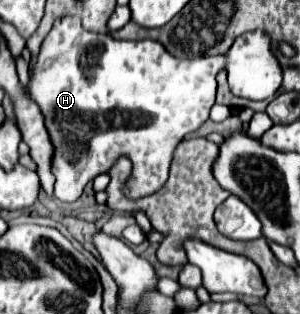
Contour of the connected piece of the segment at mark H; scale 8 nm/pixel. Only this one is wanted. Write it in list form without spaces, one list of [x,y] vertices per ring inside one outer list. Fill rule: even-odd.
[[[61,16],[61,20],[57,20],[57,24],[49,30],[49,36],[45,36],[41,52],[35,58],[35,66],[29,76],[29,96],[37,102],[45,116],[45,128],[49,128],[55,156],[57,152],[127,150],[127,156],[133,162],[133,172],[123,186],[123,194],[135,200],[157,192],[165,184],[175,146],[185,138],[185,134],[195,132],[209,118],[209,110],[215,104],[215,74],[222,68],[229,72],[231,92],[249,100],[271,100],[283,80],[281,64],[271,50],[271,38],[261,30],[239,36],[225,55],[198,56],[189,60],[171,56],[155,40],[115,40],[107,34],[83,30],[75,16]]]

